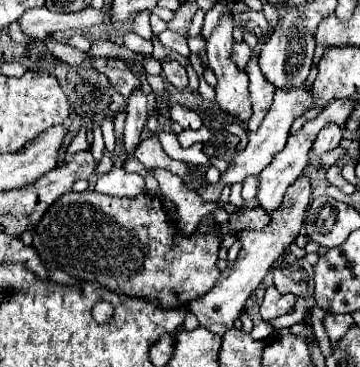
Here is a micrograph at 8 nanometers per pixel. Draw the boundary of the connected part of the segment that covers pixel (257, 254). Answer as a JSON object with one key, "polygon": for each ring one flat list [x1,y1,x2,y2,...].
{"polygon":[[299,176,293,182,293,186,287,188,279,210,275,210,275,214,271,214,271,222,261,232,245,230,243,234,237,234,237,240,241,242,241,252,239,252,237,260,231,262,221,272,217,284,203,298,197,298,195,302,187,304,187,308,197,316,201,326,205,326,209,332,219,334,219,336,223,336,233,326,233,320,243,310,245,300,259,286,259,282,265,278,265,274,271,270,271,266,279,258,285,256,287,246,291,242,295,242,299,228,303,224,305,212,309,208,309,202,311,202,311,180,309,180,309,176]]}

